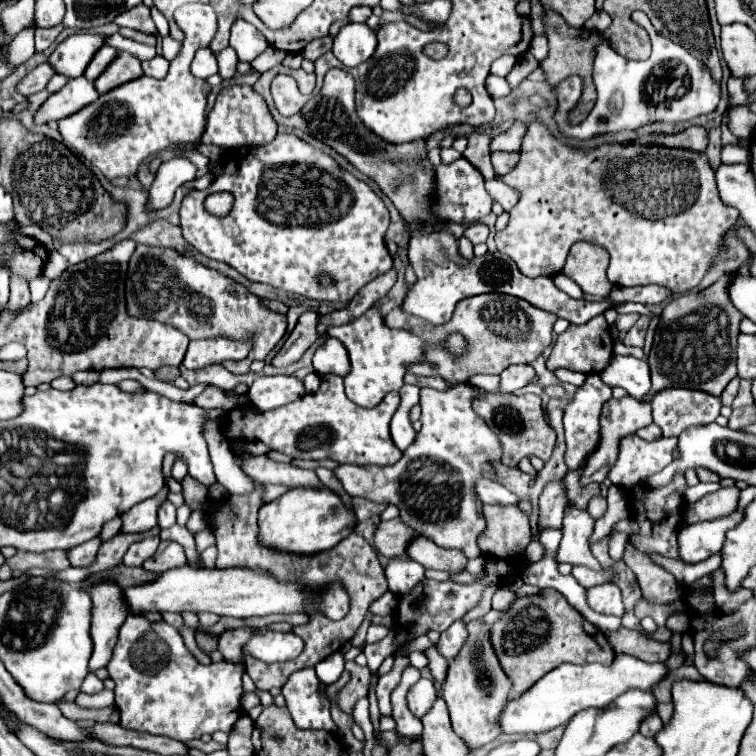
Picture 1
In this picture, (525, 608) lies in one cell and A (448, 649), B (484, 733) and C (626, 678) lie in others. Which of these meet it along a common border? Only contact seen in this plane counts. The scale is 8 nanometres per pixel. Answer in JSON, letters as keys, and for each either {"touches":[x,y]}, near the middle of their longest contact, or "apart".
{"A":"apart","B":{"touches":[498,662]},"C":{"touches":[570,663]}}

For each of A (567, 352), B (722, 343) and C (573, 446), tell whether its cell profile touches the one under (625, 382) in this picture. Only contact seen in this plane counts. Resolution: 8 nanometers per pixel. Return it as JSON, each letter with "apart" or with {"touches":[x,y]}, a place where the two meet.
{"A":{"touches":[607,365]},"B":{"touches":[650,377]},"C":{"touches":[604,381]}}

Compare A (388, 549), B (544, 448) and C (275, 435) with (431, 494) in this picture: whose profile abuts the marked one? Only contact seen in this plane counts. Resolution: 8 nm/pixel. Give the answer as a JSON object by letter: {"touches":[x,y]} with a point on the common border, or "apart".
{"A":{"touches":[407,526]},"B":{"touches":[488,426]},"C":{"touches":[374,464]}}

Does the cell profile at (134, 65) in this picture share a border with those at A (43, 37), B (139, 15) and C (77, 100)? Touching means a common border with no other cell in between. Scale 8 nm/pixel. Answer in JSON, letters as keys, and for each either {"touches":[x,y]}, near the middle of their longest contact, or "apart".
{"A":"apart","B":"apart","C":{"touches":[96,88]}}

